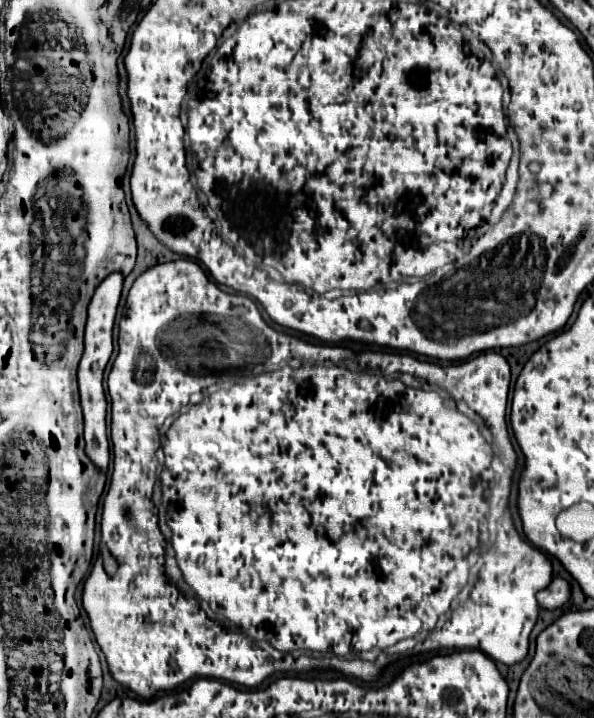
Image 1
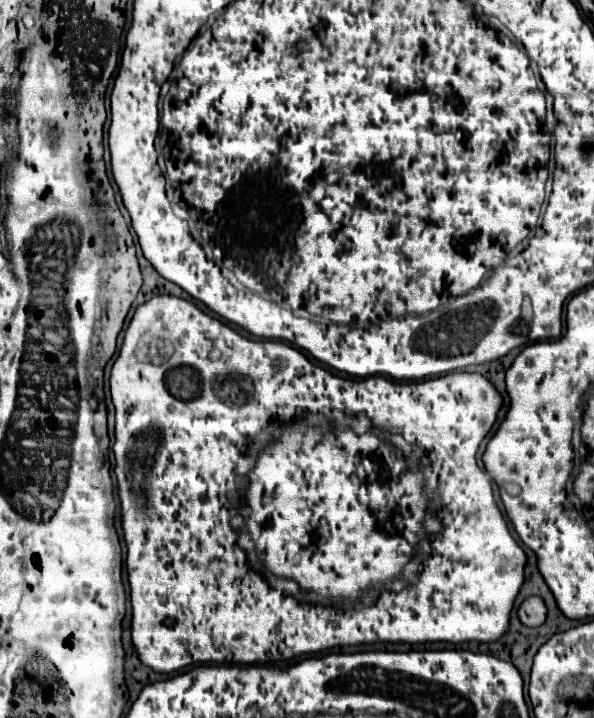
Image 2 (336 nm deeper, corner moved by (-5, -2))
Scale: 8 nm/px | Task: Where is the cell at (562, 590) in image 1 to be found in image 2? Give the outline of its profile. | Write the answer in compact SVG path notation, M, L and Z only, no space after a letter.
M529 596L523 600L519 606L519 620L525 626L541 626L547 620L547 606L543 598L539 596Z

